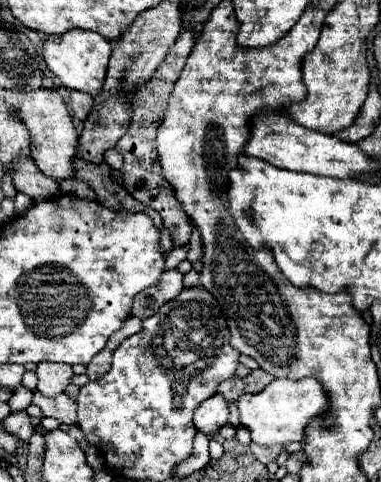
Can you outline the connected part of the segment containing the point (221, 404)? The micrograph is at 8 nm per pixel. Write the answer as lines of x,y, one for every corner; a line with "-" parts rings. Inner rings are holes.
215,394
213,398
201,402
193,414
193,422
195,428
203,434
217,434
219,428
229,424
229,408
221,394

